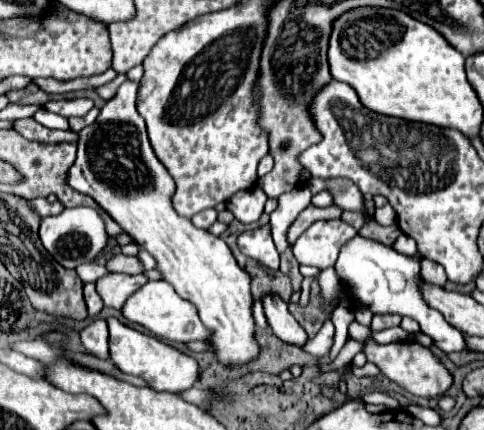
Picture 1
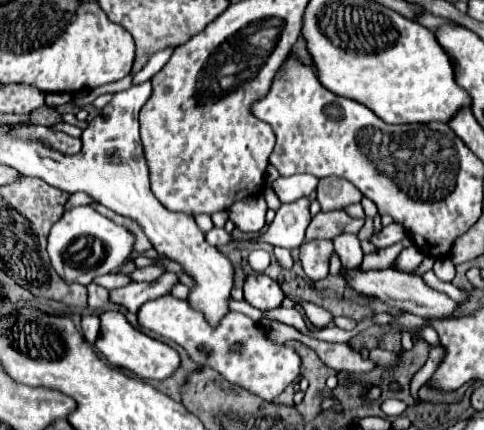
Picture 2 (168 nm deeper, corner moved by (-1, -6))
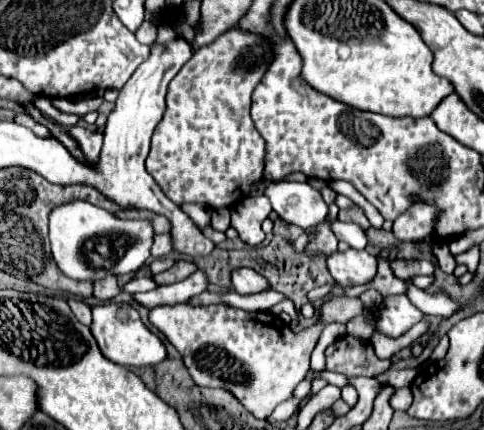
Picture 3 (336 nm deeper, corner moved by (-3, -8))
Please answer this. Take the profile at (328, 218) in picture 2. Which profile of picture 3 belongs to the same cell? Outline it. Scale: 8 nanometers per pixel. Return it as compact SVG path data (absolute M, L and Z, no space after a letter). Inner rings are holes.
M351 206L351 208L347 208L347 210L339 210L339 220L341 220L341 222L355 222L355 224L359 224L363 230L369 228L369 220L367 220L363 208L359 208L359 206Z

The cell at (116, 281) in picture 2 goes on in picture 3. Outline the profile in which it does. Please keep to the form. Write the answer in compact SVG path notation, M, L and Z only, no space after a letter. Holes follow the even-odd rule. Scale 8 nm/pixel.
M133 278L129 284L125 284L125 292L131 292L131 294L137 294L137 292L149 292L157 288L155 280L153 278Z

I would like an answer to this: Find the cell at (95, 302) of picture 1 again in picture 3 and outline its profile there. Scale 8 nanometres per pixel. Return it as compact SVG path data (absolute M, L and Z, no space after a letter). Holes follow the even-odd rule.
M105 276L103 280L95 282L95 290L93 296L101 302L109 302L111 298L115 298L121 292L119 284L117 284L117 276Z

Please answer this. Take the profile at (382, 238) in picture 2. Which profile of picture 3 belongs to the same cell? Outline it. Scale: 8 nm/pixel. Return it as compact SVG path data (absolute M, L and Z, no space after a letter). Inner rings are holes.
M413 204L407 212L399 216L393 224L393 234L401 242L411 242L415 238L423 238L433 232L435 220L439 218L439 210L429 204Z

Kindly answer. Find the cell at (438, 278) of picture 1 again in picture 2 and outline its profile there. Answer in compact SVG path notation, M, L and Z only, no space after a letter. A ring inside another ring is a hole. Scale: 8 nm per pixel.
M437 258L435 266L433 266L433 272L439 280L451 282L453 276L455 276L455 264L451 262L451 258Z

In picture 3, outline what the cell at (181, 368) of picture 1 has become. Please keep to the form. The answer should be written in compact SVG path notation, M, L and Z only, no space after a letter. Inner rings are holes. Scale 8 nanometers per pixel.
M107 302L107 304L97 304L91 308L93 310L93 324L91 332L103 352L105 358L109 358L115 364L121 366L153 366L159 364L167 358L163 342L141 322L139 312L129 306L127 302Z

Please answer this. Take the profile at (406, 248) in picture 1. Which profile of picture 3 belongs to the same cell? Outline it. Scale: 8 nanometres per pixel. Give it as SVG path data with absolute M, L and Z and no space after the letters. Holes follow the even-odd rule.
M407 282L407 286L409 286L409 292L407 292L409 300L411 300L419 310L423 310L425 314L435 314L435 316L449 318L449 316L453 316L455 312L459 312L459 310L465 308L463 304L451 300L447 294L427 294L425 290L415 288L411 282Z

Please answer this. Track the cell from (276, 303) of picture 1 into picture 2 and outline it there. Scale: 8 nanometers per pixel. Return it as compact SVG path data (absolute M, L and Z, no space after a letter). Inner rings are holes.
M263 274L261 276L249 276L245 286L243 286L243 292L245 292L245 300L253 308L259 308L263 312L279 308L283 298L285 298L279 284L273 278L263 276Z

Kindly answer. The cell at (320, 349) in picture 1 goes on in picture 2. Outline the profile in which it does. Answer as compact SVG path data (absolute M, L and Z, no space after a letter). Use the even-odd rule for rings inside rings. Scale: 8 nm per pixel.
M167 294L145 302L137 312L137 322L139 326L157 332L159 336L185 348L185 352L197 364L217 370L225 380L247 388L267 402L273 402L285 390L285 386L300 374L301 358L296 350L273 344L249 316L239 312L229 312L219 326L209 326L201 312L191 310L185 300L177 300L175 296ZM235 342L241 342L239 352L231 352Z

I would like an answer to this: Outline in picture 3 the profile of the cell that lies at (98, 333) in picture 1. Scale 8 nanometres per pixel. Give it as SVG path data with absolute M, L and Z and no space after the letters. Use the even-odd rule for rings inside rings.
M69 298L67 302L69 302L69 306L71 306L73 314L77 316L77 320L79 320L81 324L89 326L89 324L91 324L91 308L89 308L85 302L81 302L81 300L75 300L75 298Z

